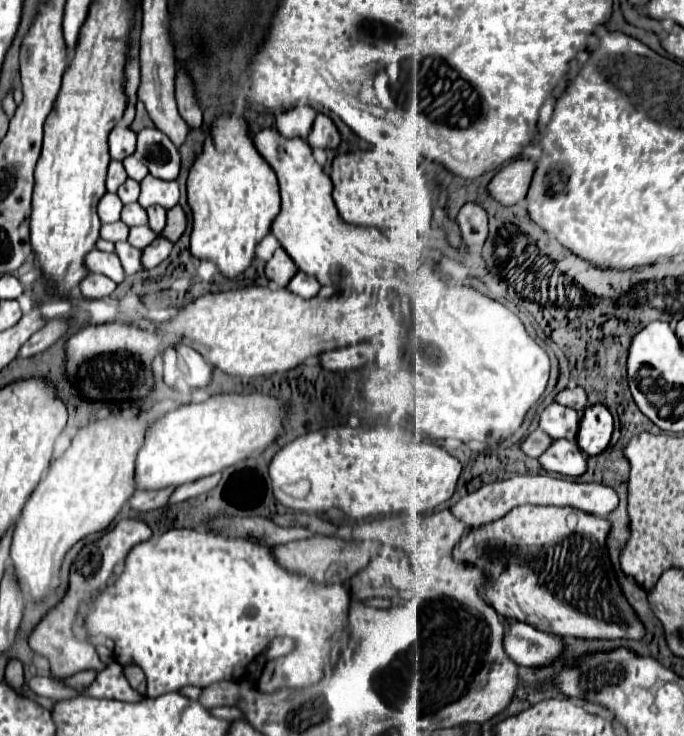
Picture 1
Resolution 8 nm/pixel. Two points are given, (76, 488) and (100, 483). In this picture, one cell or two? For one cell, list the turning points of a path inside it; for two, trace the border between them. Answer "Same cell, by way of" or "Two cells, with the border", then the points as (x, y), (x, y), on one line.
Same cell, by way of (90, 483)

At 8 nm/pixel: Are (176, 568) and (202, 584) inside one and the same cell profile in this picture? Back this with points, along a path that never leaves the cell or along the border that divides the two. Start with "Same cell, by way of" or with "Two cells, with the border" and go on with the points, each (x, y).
Same cell, by way of (188, 573)

